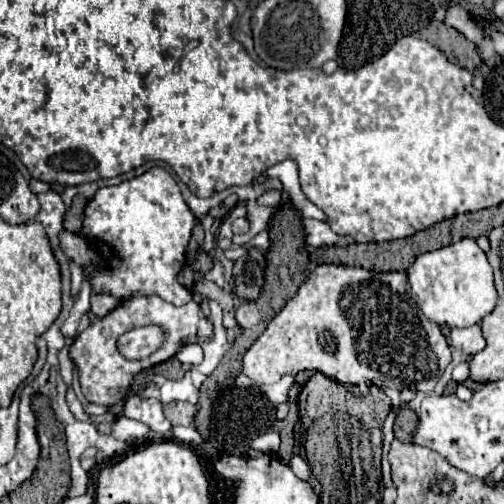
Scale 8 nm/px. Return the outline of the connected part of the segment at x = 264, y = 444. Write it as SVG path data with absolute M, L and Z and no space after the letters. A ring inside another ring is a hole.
M273 431L271 433L265 433L265 435L259 435L253 441L251 449L261 451L261 453L277 453L277 449L279 449L279 435L273 433Z

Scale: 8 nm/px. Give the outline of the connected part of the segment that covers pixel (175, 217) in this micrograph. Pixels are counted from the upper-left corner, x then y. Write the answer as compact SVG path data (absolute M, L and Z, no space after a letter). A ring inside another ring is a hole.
M153 167L139 177L123 181L121 185L101 187L87 203L85 223L83 223L83 235L95 243L101 257L107 261L107 269L103 273L99 273L97 267L85 269L85 273L93 275L91 287L101 293L111 293L119 301L137 295L159 295L161 299L177 307L185 305L191 299L191 291L175 283L177 281L175 275L185 265L185 249L189 245L193 225L195 225L195 215L183 201L179 185L163 167Z

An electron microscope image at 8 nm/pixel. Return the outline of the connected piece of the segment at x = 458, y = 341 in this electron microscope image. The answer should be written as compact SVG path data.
M473 325L467 329L451 329L449 343L451 343L451 347L455 347L457 351L461 351L465 355L475 355L485 349L485 339L481 335L479 325Z

